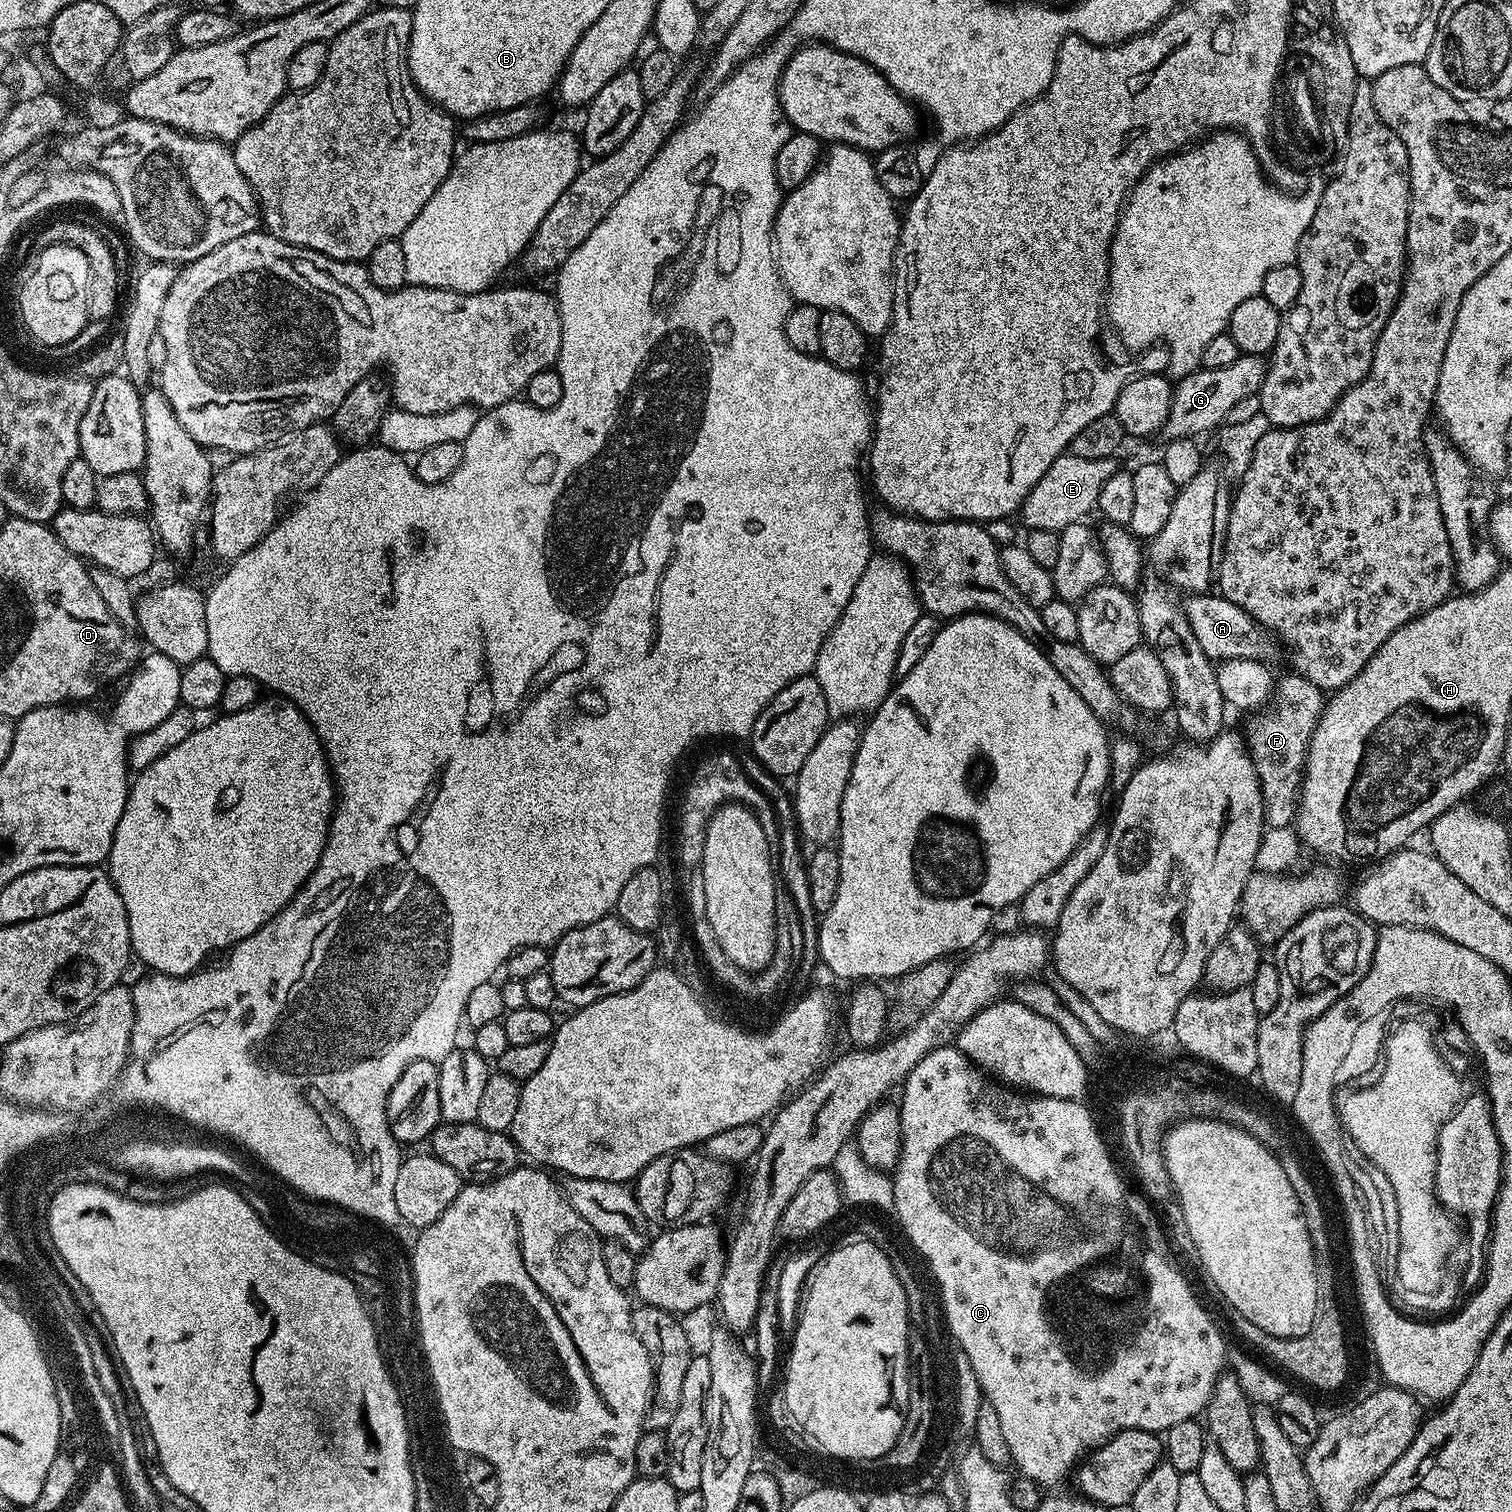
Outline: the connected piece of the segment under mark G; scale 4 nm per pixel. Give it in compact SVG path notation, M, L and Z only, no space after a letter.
M1241 354L1233 365L1222 370L1197 369L1188 376L1181 377L1173 389L1170 414L1162 429L1165 441L1185 440L1217 429L1235 404L1250 395L1258 394L1265 378L1267 363L1263 357Z

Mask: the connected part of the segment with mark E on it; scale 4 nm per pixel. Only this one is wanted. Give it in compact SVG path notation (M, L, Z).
M1071 454L1059 456L1042 474L1038 486L1030 490L1024 499L1024 504L1018 513L1019 519L1024 519L1025 529L1050 530L1061 532L1066 526L1079 524L1085 519L1088 511L1093 511L1098 502L1098 494L1102 494L1102 486L1118 471L1115 459L1095 460L1094 458L1078 458Z

